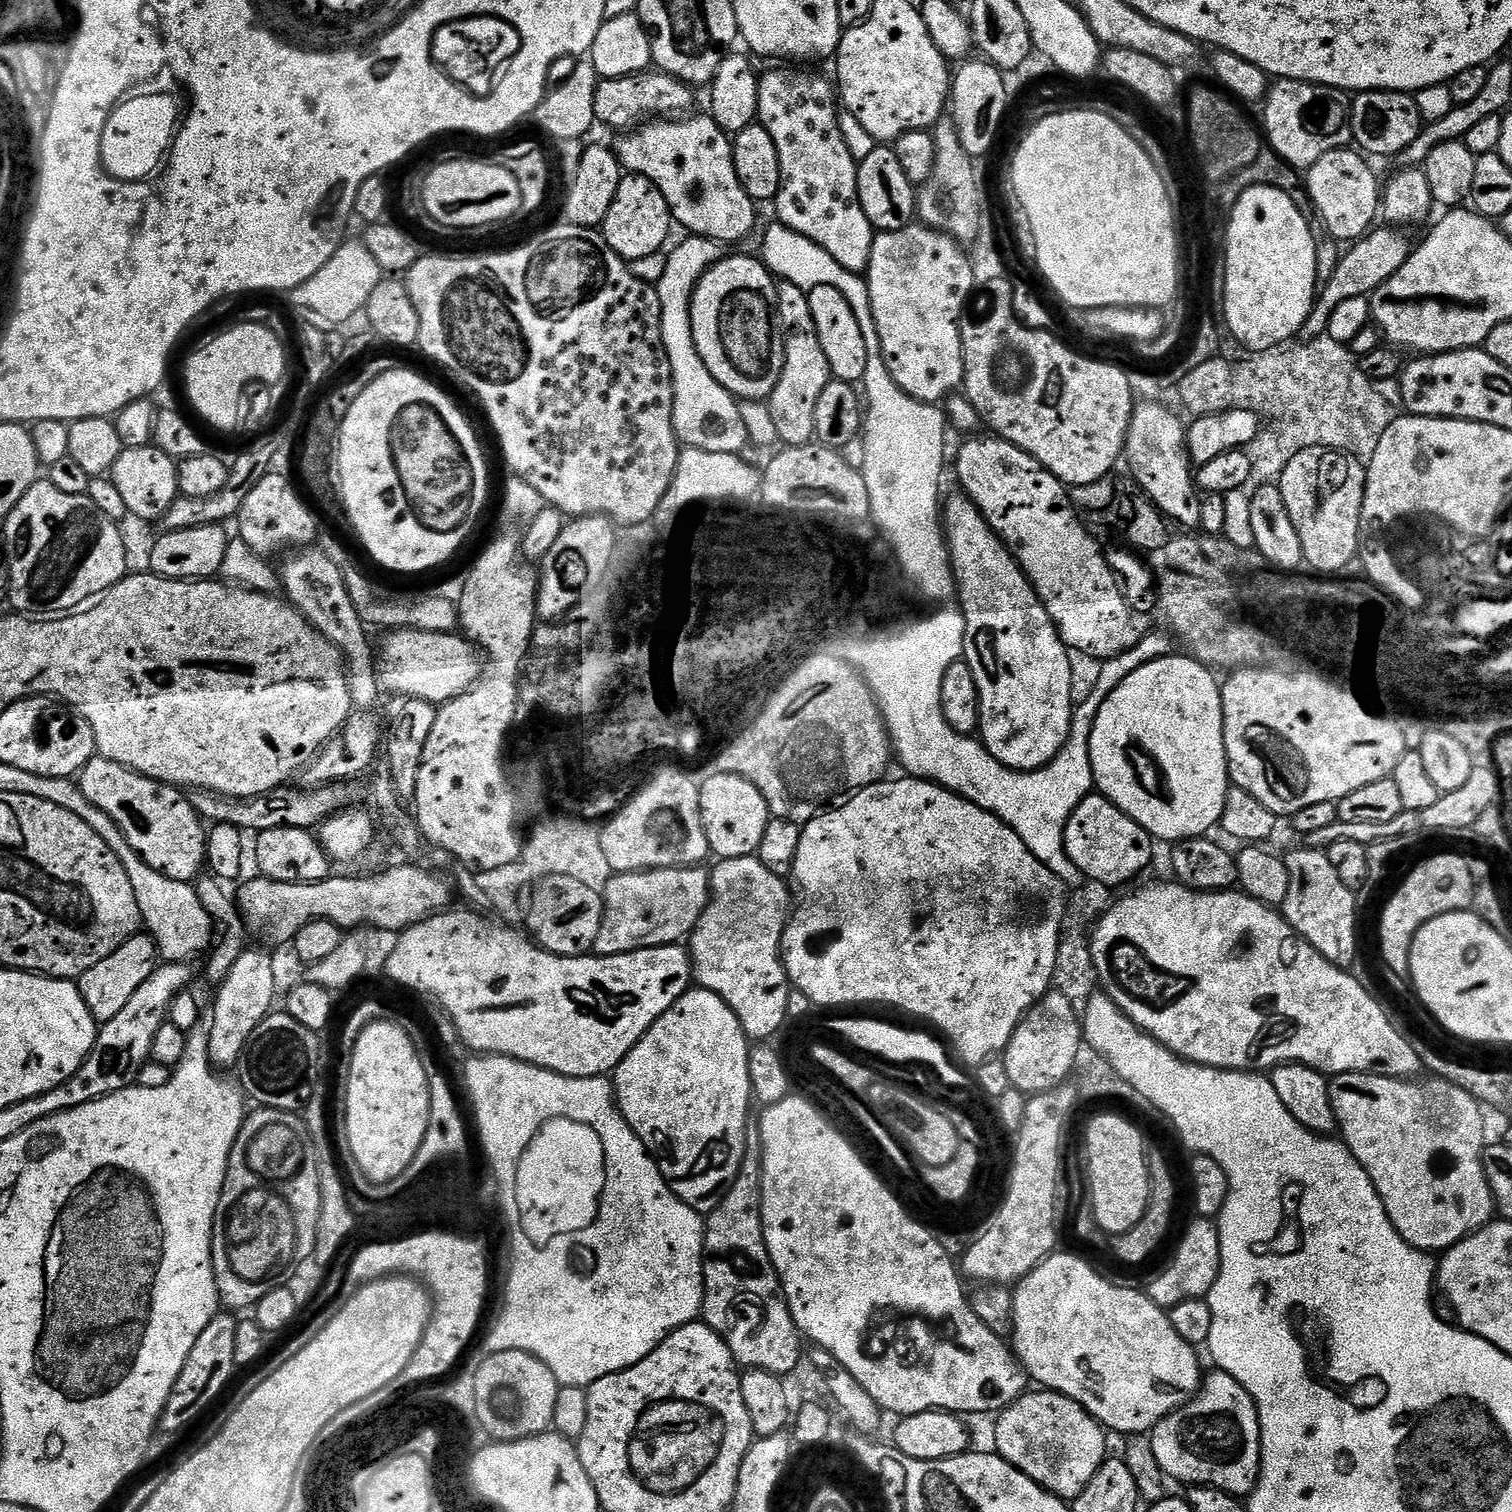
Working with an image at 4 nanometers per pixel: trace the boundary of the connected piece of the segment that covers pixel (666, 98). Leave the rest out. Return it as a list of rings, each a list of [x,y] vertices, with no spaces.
[[[649,70],[639,76],[601,79],[594,94],[594,114],[608,128],[631,130],[653,118],[676,118],[692,104],[693,89],[659,70]]]

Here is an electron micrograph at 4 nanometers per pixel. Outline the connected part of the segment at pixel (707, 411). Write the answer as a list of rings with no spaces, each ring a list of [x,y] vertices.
[[[689,235],[672,252],[667,253],[665,273],[655,285],[662,314],[662,346],[666,346],[666,358],[670,358],[672,385],[674,386],[674,410],[672,421],[676,439],[684,448],[697,448],[718,454],[740,454],[749,447],[746,425],[739,413],[735,396],[726,391],[706,370],[702,354],[694,342],[692,329],[692,298],[698,281],[723,259],[724,248],[719,241],[704,236]]]

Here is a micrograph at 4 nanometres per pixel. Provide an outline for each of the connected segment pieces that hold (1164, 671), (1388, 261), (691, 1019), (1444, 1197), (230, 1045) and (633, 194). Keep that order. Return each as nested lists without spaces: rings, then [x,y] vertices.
[[[1176,655],[1163,656],[1134,670],[1134,674],[1106,698],[1090,734],[1092,778],[1099,795],[1134,818],[1134,822],[1157,841],[1171,842],[1193,840],[1195,836],[1211,833],[1211,828],[1220,823],[1230,787],[1221,685],[1212,677],[1211,667],[1191,655]]]
[[[1377,227],[1375,230],[1369,231],[1368,235],[1363,236],[1362,239],[1355,241],[1349,247],[1352,249],[1337,262],[1332,277],[1325,284],[1323,281],[1316,302],[1312,305],[1312,313],[1300,328],[1300,340],[1313,340],[1325,335],[1328,331],[1330,314],[1334,314],[1334,310],[1340,303],[1349,301],[1350,298],[1371,297],[1372,293],[1378,290],[1378,286],[1382,286],[1393,274],[1402,270],[1402,266],[1408,261],[1408,255],[1411,254],[1414,247],[1413,241],[1408,241],[1404,237],[1407,235],[1395,227],[1383,227]]]
[[[696,986],[685,992],[682,998],[678,998],[674,1002],[674,1006],[670,1006],[670,1010],[666,1010],[666,1014],[662,1014],[662,1018],[658,1018],[654,1022],[654,1026],[650,1026],[648,1033],[633,1046],[630,1054],[626,1054],[626,1058],[616,1067],[614,1073],[614,1095],[620,1113],[624,1115],[626,1122],[634,1130],[634,1134],[638,1134],[638,1138],[642,1138],[648,1152],[655,1158],[662,1178],[672,1188],[673,1194],[701,1214],[711,1212],[716,1201],[727,1192],[732,1184],[732,1179],[738,1174],[740,1163],[743,1160],[744,1147],[746,1146],[744,1131],[747,1118],[750,1115],[748,1103],[752,1104],[754,1100],[748,1066],[749,1051],[750,1041],[745,1036],[734,1010],[730,1010],[730,1006],[726,1006],[726,1002],[722,1002],[722,998],[718,998],[718,994]]]
[[[1347,1072],[1329,1079],[1328,1093],[1330,1094],[1330,1106],[1336,1115],[1336,1127],[1342,1137],[1342,1143],[1344,1147],[1351,1150],[1352,1157],[1360,1163],[1362,1170],[1366,1170],[1370,1182],[1374,1182],[1374,1190],[1378,1190],[1378,1194],[1382,1198],[1382,1206],[1386,1206],[1386,1214],[1398,1230],[1398,1234],[1402,1234],[1402,1238],[1411,1248],[1419,1248],[1420,1251],[1429,1254],[1440,1254],[1453,1248],[1459,1240],[1465,1240],[1466,1237],[1493,1219],[1494,1197],[1484,1173],[1482,1153],[1486,1147],[1486,1139],[1484,1140],[1484,1116],[1480,1113],[1482,1111],[1480,1101],[1473,1098],[1466,1090],[1454,1086],[1448,1080],[1439,1078],[1424,1079],[1391,1080],[1388,1076],[1376,1076],[1372,1072]]]
[[[248,948],[242,953],[227,978],[217,989],[212,1022],[208,1026],[208,1059],[218,1068],[237,1065],[249,1036],[273,1009],[276,972],[271,956]]]
[[[624,174],[620,177],[618,194],[610,202],[610,210],[602,225],[604,240],[625,262],[646,258],[646,254],[661,251],[674,229],[672,211],[668,209],[666,198],[654,182],[645,176]]]

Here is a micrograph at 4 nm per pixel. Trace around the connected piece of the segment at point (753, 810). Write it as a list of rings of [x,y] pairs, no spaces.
[[[712,774],[709,777],[700,784],[700,809],[711,855],[729,860],[759,853],[762,834],[766,834],[770,819],[766,798],[741,776]]]

